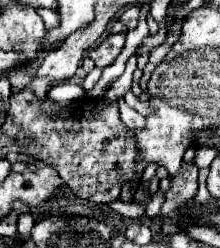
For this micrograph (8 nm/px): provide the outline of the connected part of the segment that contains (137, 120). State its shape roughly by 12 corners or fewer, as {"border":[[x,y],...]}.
{"border":[[118,100],[120,118],[130,129],[142,129],[145,117]]}

